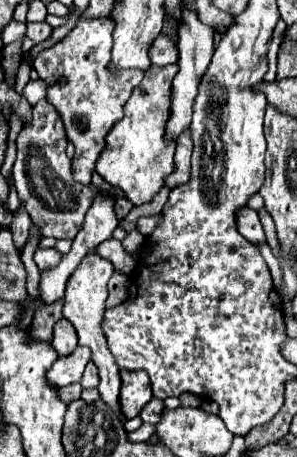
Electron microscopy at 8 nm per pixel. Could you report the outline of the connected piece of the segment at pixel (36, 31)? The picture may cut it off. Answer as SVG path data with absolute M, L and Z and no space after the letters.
M42 21L42 23L28 23L28 37L34 43L46 41L50 37L50 33L52 33L52 27L46 21Z

